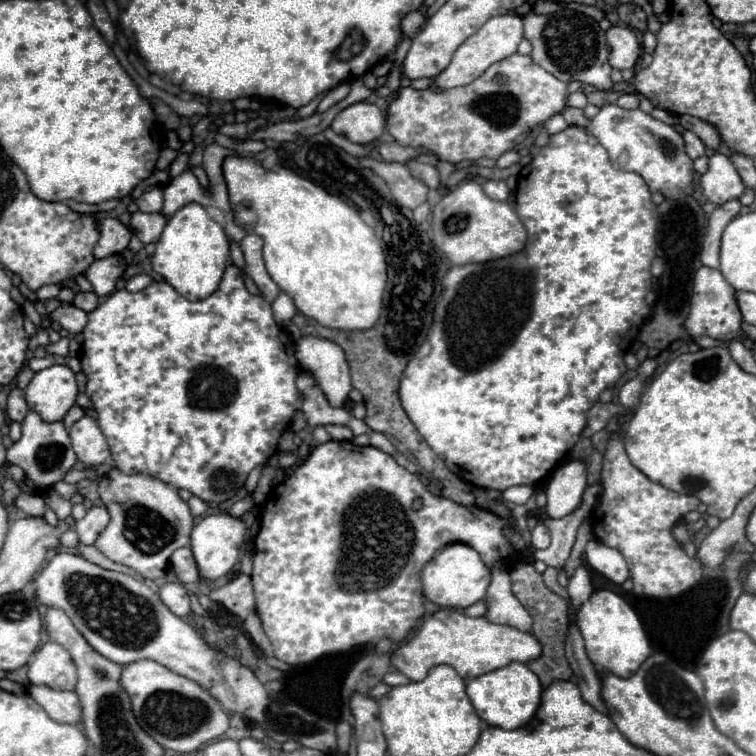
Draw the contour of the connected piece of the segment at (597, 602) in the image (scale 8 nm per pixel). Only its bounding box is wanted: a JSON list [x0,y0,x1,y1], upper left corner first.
[579,590,651,678]

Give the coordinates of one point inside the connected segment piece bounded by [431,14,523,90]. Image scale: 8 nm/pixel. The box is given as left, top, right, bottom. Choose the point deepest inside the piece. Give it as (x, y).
(499, 37)

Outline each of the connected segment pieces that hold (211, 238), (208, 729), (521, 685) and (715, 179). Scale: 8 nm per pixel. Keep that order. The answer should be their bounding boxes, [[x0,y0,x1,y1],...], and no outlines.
[[151,204,229,300],[119,660,229,754],[467,662,541,730],[699,152,745,204]]

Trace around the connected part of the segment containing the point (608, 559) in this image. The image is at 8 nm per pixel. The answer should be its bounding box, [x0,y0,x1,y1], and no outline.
[585,540,629,584]

